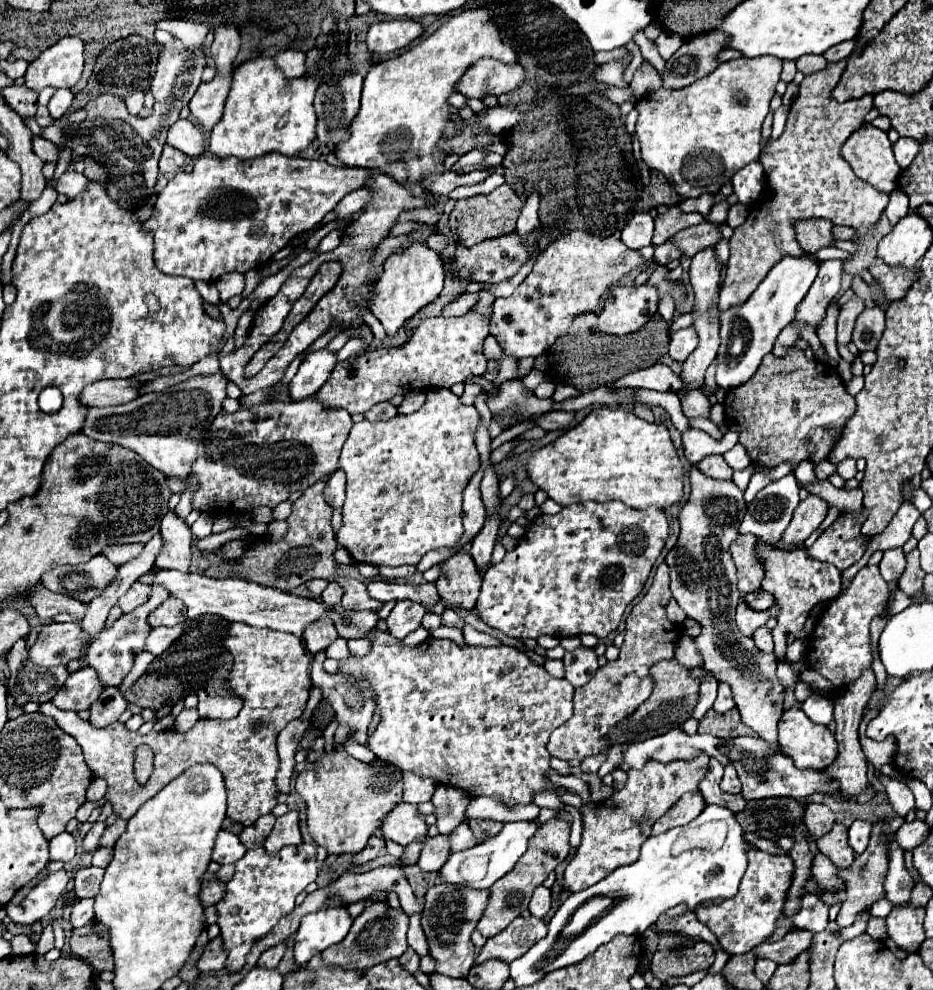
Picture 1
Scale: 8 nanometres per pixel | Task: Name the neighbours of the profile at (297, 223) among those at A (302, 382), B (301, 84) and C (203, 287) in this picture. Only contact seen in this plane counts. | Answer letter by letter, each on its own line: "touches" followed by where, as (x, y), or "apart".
A: apart
B: touches (255, 157)
C: touches (204, 281)

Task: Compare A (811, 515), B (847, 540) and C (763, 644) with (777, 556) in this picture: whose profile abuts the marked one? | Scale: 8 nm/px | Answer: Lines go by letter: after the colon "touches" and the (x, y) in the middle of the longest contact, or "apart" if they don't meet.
A: touches (792, 550)
B: touches (822, 560)
C: touches (772, 641)

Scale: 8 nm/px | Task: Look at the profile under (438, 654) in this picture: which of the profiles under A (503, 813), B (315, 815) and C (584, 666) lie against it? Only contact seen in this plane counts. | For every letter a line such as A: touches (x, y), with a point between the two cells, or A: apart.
A: touches (501, 802)
B: touches (391, 763)
C: touches (569, 682)

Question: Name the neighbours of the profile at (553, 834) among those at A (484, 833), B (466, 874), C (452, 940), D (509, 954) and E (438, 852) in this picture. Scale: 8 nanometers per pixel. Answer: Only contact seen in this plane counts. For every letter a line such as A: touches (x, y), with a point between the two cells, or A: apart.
A: apart
B: touches (519, 858)
C: touches (484, 909)
D: touches (504, 927)
E: apart

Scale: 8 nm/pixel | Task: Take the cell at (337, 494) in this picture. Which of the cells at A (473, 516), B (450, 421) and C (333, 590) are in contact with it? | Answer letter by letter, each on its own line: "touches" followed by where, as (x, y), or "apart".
A: apart
B: touches (344, 487)
C: apart

